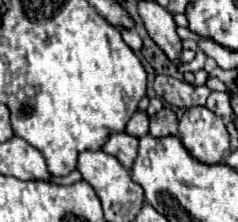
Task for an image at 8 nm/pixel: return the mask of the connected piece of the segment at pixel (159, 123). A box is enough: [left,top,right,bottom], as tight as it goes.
[150,107,178,137]

